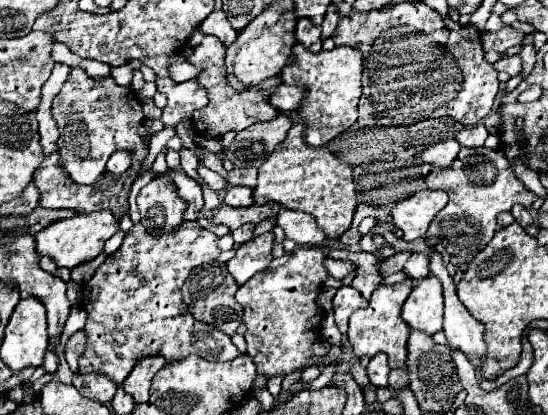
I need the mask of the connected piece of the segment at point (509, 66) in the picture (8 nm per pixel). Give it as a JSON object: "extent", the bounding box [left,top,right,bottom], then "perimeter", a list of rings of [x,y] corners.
{"extent":[494,55,522,77],"perimeter":[[[514,55],[514,57],[502,57],[498,63],[494,63],[494,69],[496,71],[506,71],[506,73],[510,73],[512,77],[516,77],[516,75],[520,75],[520,71],[522,71],[522,61],[520,61],[520,57],[518,55]]]}

